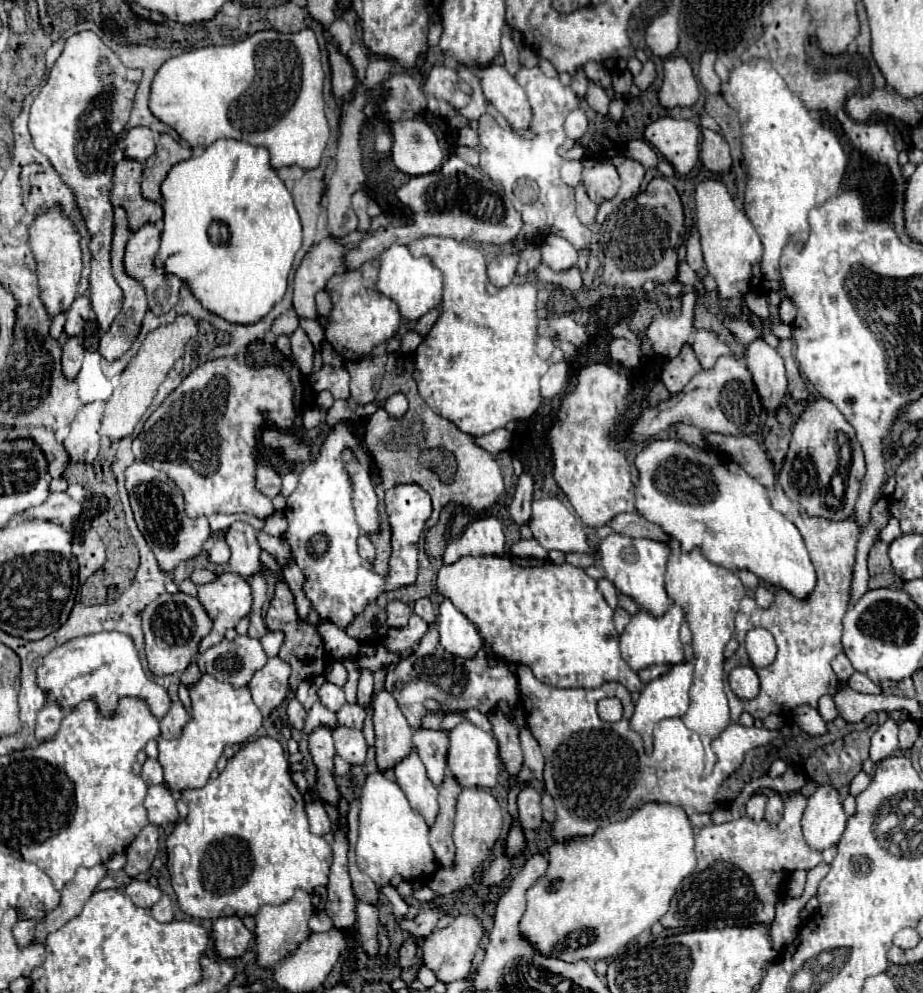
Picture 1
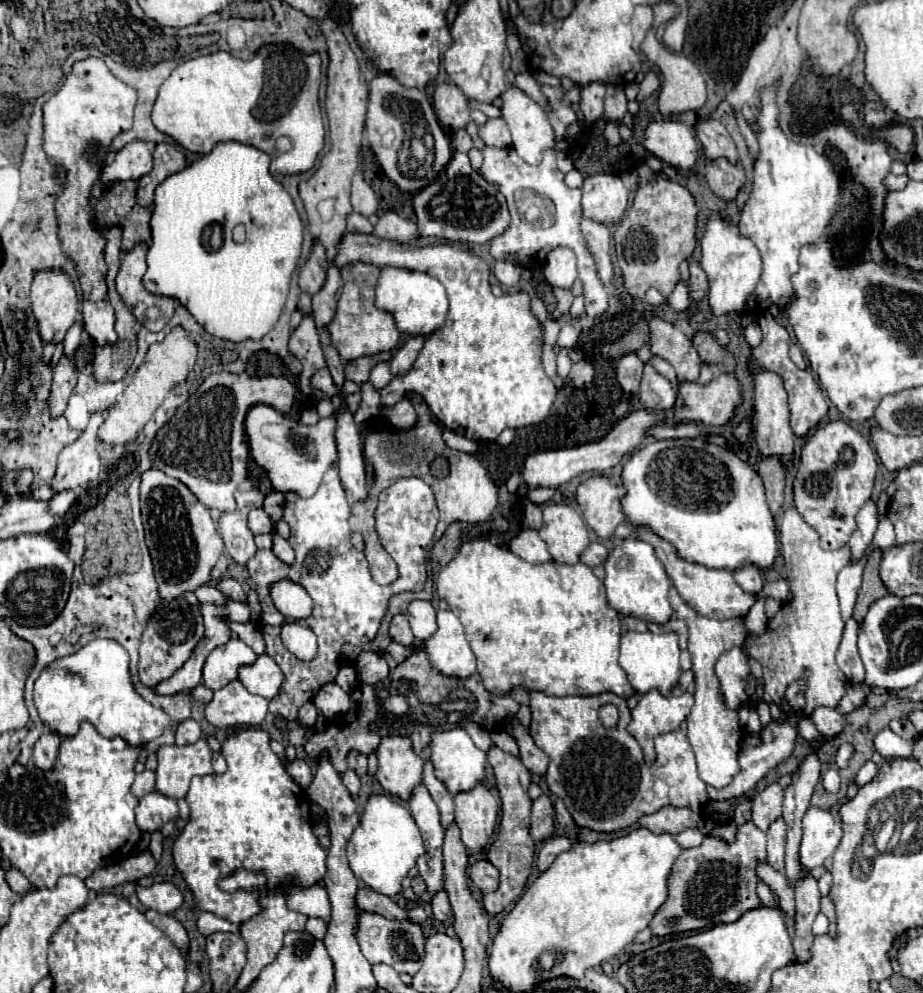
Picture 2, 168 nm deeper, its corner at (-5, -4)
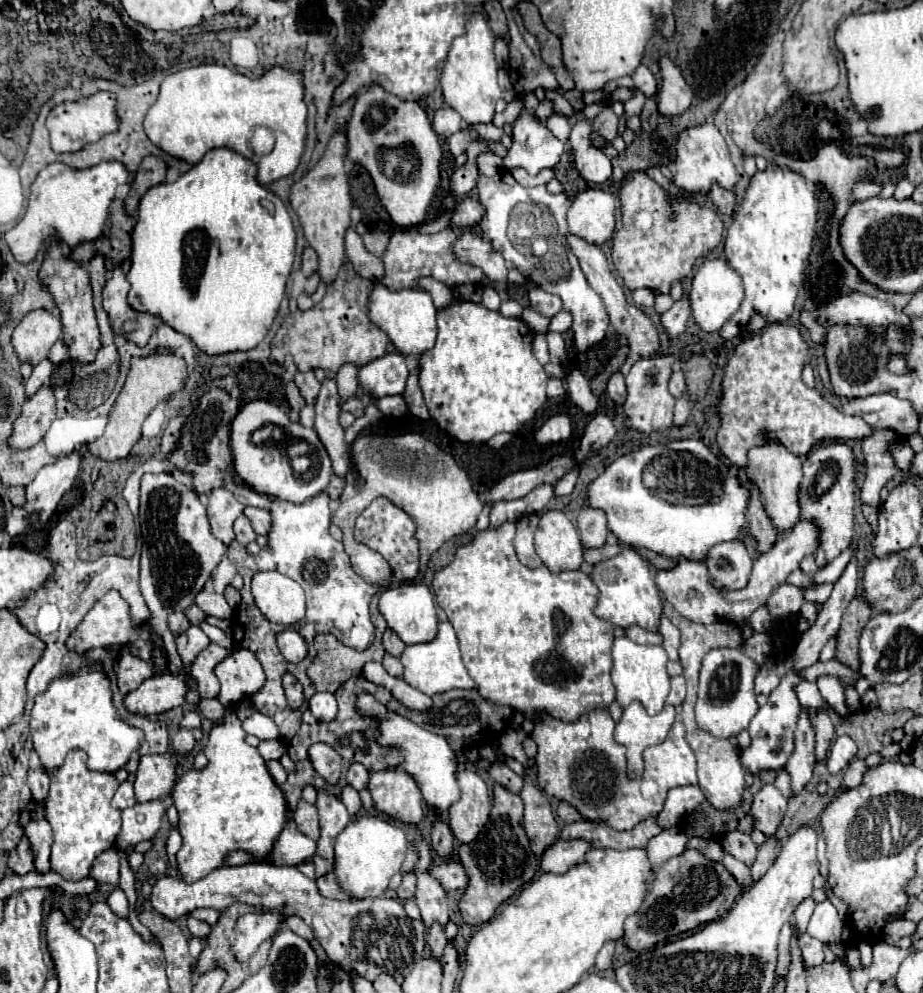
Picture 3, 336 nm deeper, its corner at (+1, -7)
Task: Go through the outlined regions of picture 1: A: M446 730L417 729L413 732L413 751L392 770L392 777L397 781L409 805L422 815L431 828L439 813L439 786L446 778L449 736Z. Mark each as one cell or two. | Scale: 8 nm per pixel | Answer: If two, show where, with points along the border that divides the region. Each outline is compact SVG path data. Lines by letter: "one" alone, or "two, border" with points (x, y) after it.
A: two, border (413, 750), (421, 760), (427, 778), (438, 788)

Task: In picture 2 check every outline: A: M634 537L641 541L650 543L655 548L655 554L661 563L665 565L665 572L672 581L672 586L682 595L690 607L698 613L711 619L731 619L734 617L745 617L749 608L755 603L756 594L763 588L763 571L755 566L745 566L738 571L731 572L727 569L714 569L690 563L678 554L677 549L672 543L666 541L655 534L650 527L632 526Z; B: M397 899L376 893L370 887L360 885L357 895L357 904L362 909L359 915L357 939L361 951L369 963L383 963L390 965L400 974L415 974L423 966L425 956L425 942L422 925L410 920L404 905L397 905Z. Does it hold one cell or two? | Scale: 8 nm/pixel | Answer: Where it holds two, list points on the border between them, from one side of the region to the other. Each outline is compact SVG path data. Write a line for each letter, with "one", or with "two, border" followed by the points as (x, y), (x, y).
A: two, border (732, 572), (733, 580), (743, 590), (755, 594)
B: two, border (361, 910), (375, 912), (391, 920), (410, 920)

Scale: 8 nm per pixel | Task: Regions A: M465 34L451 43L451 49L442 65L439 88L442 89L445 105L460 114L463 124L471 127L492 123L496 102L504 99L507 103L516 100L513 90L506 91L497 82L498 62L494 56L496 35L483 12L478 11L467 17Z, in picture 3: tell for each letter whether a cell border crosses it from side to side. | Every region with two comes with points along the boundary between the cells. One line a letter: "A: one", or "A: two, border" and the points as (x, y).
A: one

